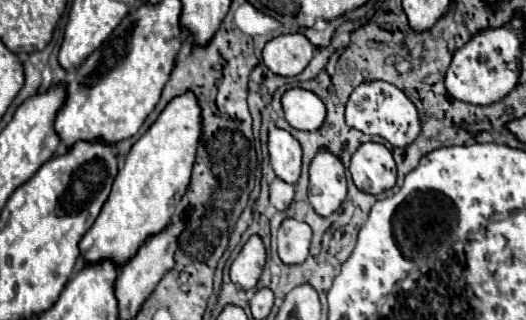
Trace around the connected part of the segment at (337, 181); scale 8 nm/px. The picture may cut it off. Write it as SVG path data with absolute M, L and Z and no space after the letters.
M320 149L310 165L310 205L318 215L328 217L338 211L346 193L346 177L340 159L330 151Z

